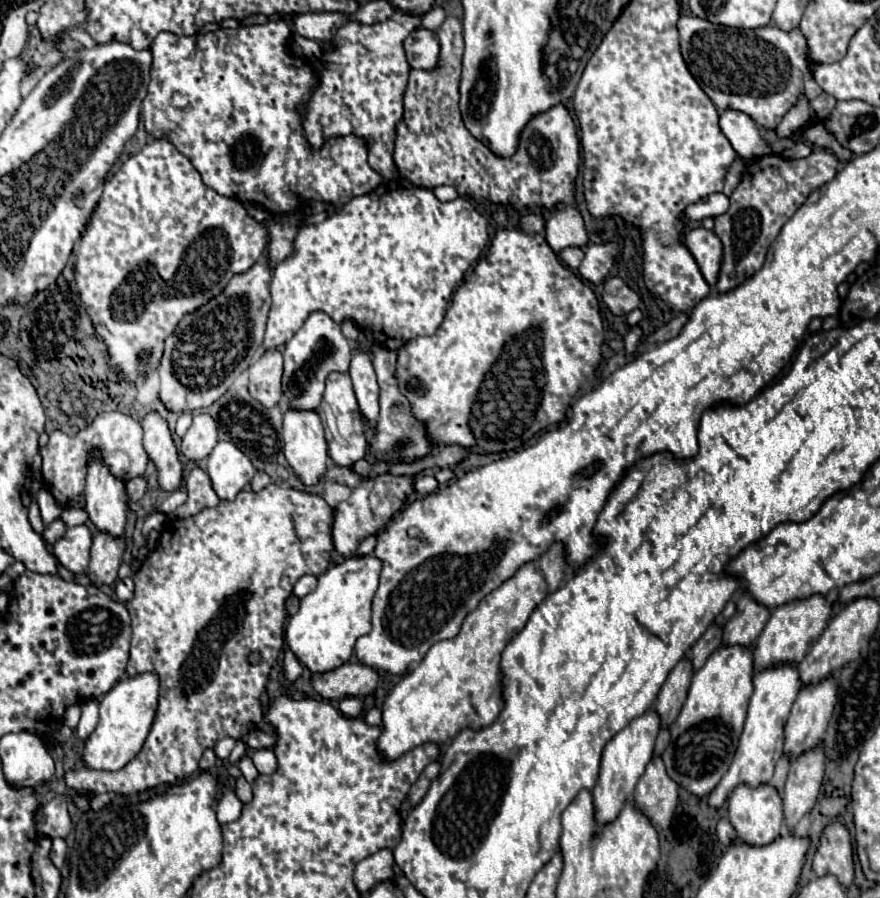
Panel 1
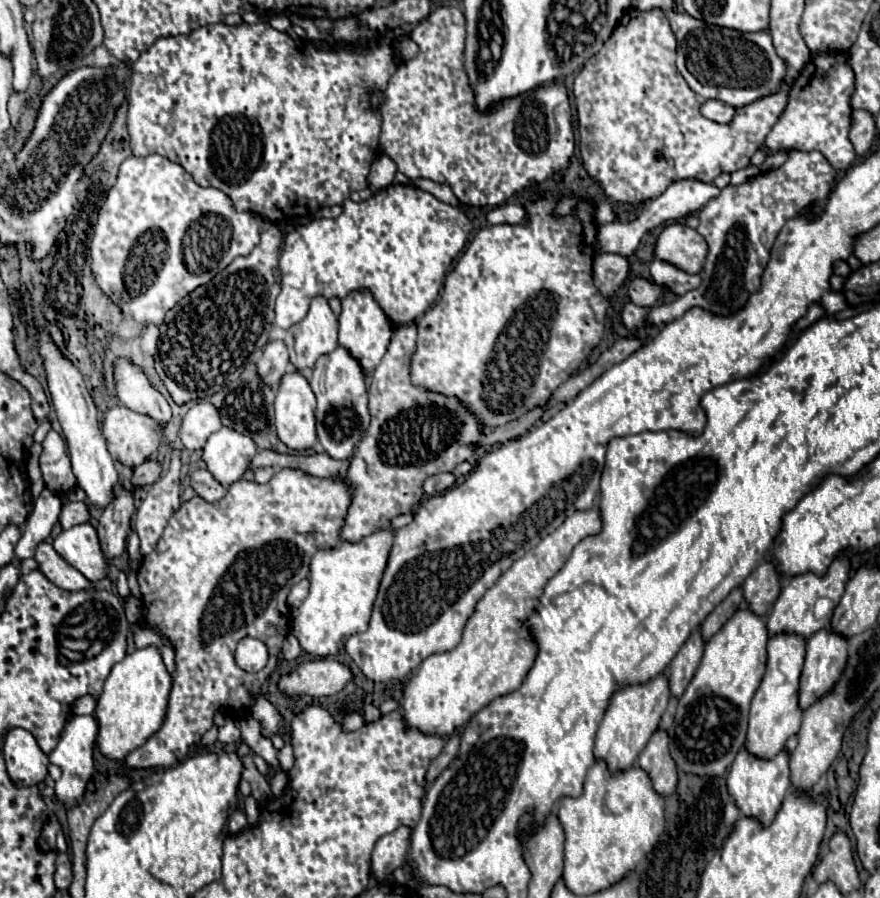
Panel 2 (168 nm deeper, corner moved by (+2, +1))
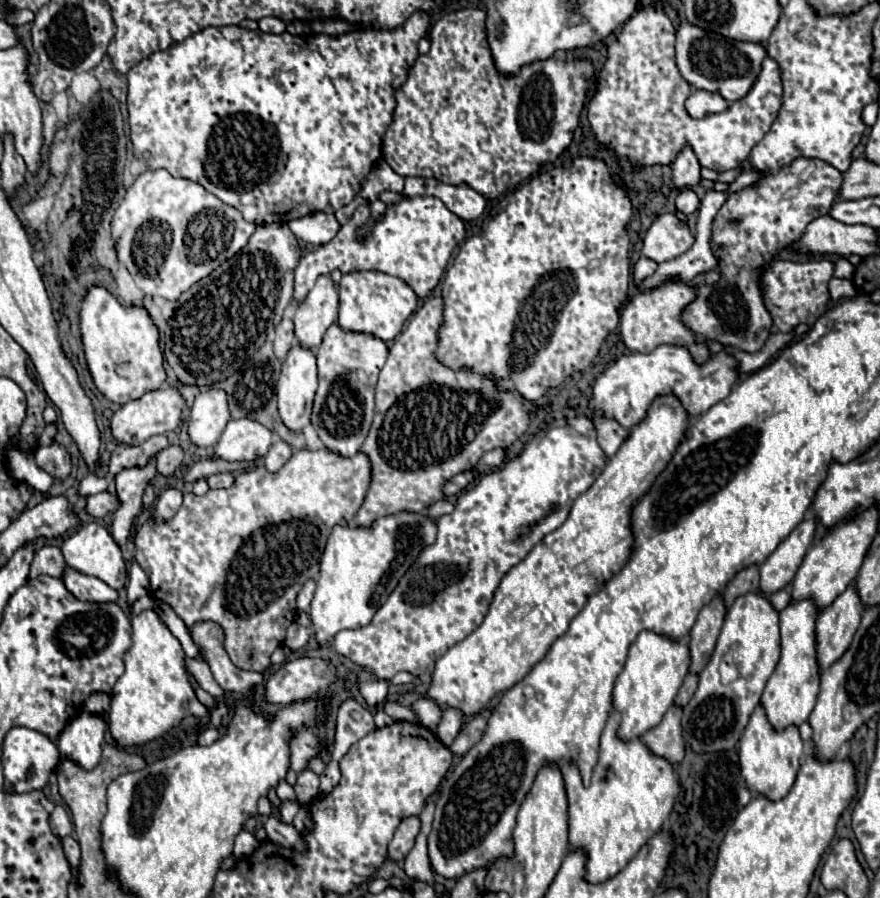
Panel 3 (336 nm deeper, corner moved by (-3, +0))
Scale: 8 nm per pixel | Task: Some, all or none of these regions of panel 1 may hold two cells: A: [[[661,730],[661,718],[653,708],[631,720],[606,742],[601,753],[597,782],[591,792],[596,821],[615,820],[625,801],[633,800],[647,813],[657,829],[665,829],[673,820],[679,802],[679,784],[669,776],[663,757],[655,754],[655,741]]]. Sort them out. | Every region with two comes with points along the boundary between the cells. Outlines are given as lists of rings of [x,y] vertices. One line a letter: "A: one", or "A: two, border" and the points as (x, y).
A: two, border (654, 753), (635, 783), (632, 799)

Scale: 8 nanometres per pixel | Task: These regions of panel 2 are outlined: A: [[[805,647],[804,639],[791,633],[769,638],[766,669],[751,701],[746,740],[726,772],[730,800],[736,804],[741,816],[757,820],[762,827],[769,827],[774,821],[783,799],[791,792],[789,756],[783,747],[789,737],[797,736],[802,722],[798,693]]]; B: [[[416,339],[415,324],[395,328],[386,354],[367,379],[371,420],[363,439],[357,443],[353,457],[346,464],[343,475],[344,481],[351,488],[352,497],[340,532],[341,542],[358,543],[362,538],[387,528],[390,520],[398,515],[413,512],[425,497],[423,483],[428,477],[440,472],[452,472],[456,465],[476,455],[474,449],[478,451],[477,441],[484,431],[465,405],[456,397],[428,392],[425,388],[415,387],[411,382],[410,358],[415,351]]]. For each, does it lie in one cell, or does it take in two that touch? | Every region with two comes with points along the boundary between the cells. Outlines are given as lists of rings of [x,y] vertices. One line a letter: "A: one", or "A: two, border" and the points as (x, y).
A: two, border (743, 749), (745, 748), (754, 756), (765, 759), (772, 758), (780, 750), (783, 750)
B: one

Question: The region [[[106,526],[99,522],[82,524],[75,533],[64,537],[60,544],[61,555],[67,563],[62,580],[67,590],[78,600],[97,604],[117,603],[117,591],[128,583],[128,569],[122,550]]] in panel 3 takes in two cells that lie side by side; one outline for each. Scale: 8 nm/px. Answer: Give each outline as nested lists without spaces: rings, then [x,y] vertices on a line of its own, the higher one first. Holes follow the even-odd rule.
[[[90,522],[82,524],[75,533],[64,537],[60,544],[61,555],[67,563],[67,567],[77,570],[87,576],[94,576],[99,580],[119,591],[126,587],[128,583],[128,569],[123,560],[123,554],[120,545],[113,539],[111,531],[106,528],[107,524],[102,525],[99,522]]]
[[[66,567],[62,580],[71,595],[78,600],[97,604],[117,603],[117,590],[99,578],[87,576],[75,569]]]

